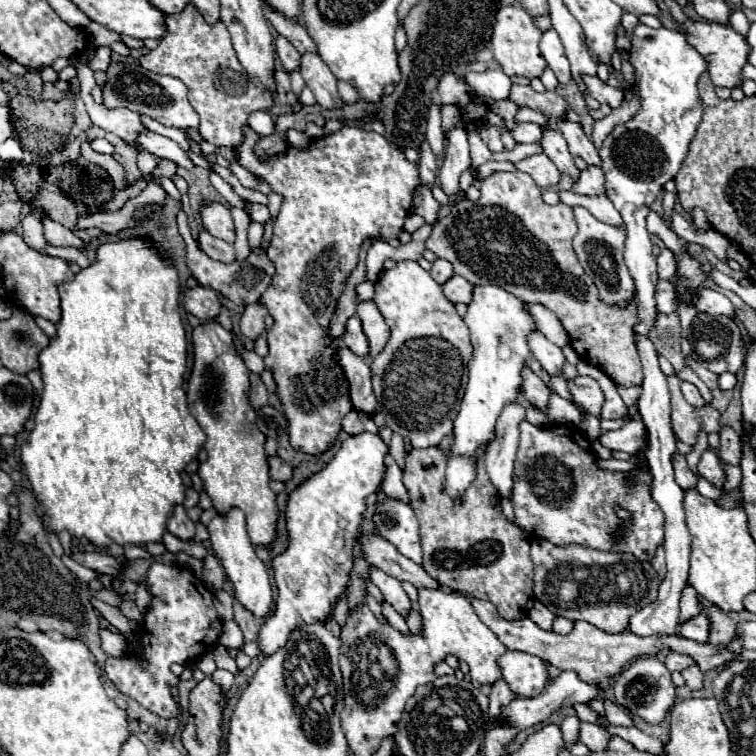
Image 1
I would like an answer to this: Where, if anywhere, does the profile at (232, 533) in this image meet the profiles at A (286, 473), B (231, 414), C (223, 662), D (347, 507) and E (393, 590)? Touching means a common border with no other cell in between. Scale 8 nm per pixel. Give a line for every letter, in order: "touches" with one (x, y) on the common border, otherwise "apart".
A: apart
B: touches (245, 522)
C: apart
D: touches (274, 599)
E: apart

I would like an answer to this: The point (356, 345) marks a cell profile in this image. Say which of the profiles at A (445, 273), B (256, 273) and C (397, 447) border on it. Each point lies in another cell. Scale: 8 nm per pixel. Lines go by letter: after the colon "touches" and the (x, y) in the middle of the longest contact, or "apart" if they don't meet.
A: apart
B: apart
C: apart

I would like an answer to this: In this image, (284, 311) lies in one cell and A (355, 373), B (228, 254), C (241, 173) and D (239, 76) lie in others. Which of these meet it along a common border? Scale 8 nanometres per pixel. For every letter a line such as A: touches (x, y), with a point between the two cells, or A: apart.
A: touches (345, 377)
B: apart
C: touches (255, 175)
D: touches (243, 135)

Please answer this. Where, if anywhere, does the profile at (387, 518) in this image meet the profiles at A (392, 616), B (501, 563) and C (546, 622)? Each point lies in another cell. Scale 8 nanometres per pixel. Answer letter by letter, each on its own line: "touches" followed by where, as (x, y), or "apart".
A: apart
B: touches (420, 543)
C: apart

